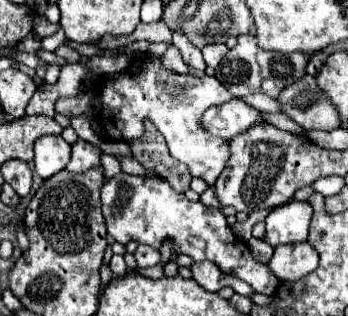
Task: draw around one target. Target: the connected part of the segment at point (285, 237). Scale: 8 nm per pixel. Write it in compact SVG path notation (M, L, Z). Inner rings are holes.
M288 201L282 207L274 207L266 215L266 237L272 247L302 243L308 237L312 221L312 205L308 201Z

